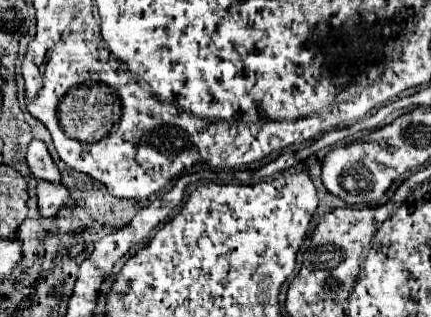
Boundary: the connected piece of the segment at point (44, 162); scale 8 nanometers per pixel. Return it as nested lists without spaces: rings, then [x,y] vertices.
[[[40,139],[30,141],[26,161],[28,161],[30,171],[36,179],[46,179],[46,181],[52,181],[52,183],[60,183],[60,171],[56,167],[54,159],[50,157],[44,141],[40,141]]]

